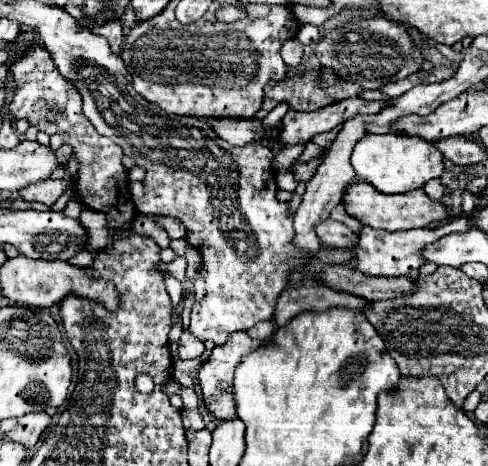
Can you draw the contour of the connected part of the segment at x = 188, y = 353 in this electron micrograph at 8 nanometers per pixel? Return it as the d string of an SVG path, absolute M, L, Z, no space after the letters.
M184 331L180 341L178 341L178 355L180 359L196 359L204 353L204 343L196 339L192 333Z

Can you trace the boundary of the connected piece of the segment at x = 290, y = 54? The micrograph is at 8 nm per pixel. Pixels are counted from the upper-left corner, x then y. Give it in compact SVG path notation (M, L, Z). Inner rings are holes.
M294 37L294 39L288 39L286 45L282 45L282 59L288 67L296 67L300 65L300 59L304 55L304 47L302 43Z

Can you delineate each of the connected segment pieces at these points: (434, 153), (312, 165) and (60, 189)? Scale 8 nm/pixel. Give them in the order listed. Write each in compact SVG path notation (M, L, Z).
M394 133L364 135L352 151L352 167L362 181L374 185L382 193L406 193L424 187L430 179L440 177L444 173L444 155L422 137Z
M318 157L318 159L312 159L310 163L294 163L292 165L292 173L294 173L294 179L296 181L304 181L304 183L308 183L312 177L314 177L314 173L316 173L316 169L318 169L318 165L322 163L322 157Z
M40 181L28 187L22 187L18 193L24 201L40 201L44 205L52 205L66 191L66 181Z

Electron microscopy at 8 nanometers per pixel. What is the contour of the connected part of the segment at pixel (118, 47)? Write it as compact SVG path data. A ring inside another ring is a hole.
M86 17L84 21L86 21L86 25L90 27L92 33L102 35L102 37L108 41L112 53L118 55L118 53L122 51L122 25L120 25L118 19L116 19L116 21L108 21L108 23L104 23L104 25L96 25L90 17Z

